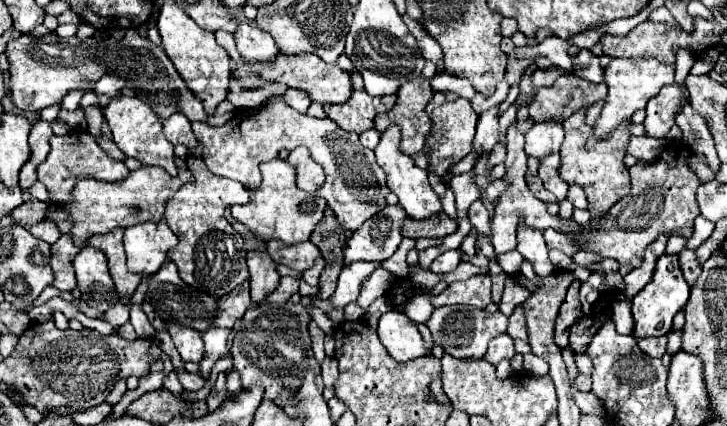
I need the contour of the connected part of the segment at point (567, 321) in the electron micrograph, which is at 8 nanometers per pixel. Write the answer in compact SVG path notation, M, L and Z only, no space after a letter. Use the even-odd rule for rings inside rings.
M574 280L572 286L568 288L568 294L560 306L560 312L558 312L558 318L556 318L556 334L554 334L554 342L560 346L560 348L566 348L568 346L568 334L570 334L570 326L580 320L582 316L582 306L580 306L580 300L578 300L578 290L580 290L580 282Z

